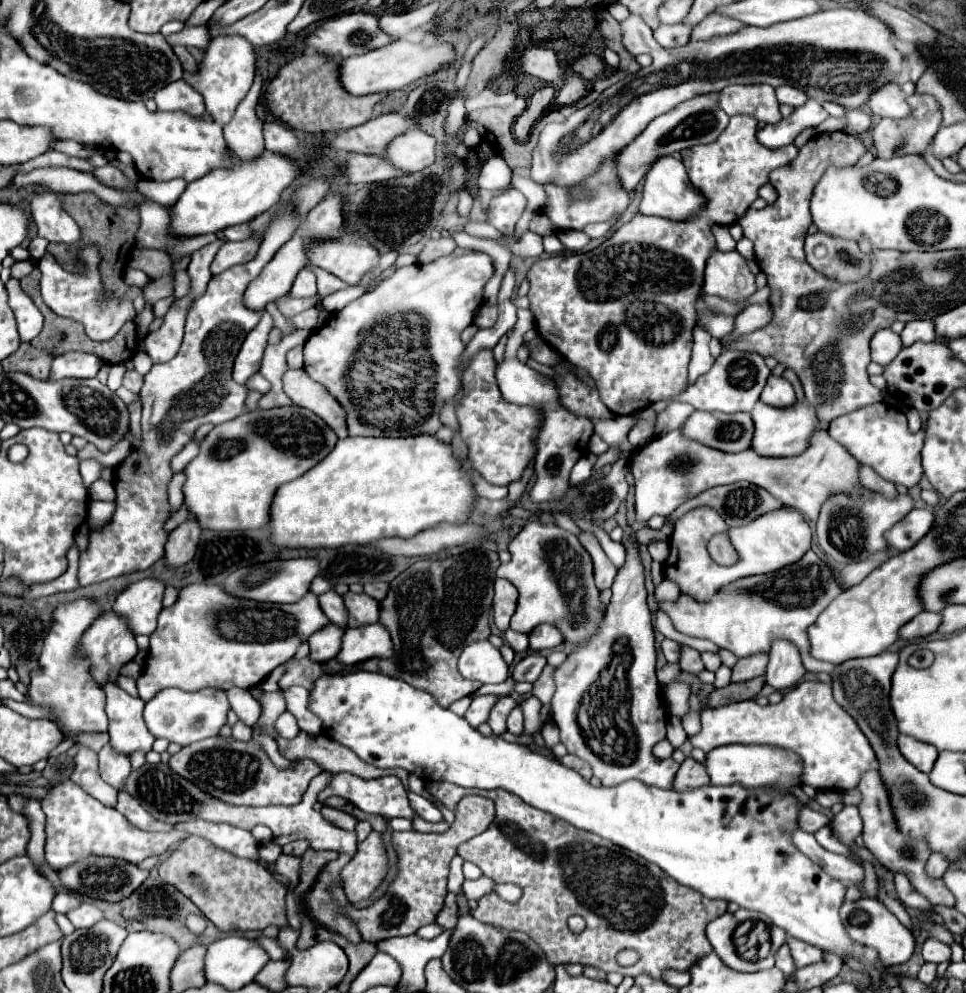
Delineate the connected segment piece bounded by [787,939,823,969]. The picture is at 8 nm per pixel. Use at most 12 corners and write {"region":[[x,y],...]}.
{"region":[[787,939],[799,969],[823,961],[823,951],[797,939]]}

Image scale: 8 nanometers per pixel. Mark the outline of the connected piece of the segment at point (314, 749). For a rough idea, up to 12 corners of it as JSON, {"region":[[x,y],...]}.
{"region":[[325,735],[279,737],[279,751],[291,761],[311,759],[329,773],[361,779],[405,777],[403,769],[363,763],[351,749]]}

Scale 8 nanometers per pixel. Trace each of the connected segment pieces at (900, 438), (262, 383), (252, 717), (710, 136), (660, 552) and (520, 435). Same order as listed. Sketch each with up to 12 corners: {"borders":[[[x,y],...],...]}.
{"borders":[[[873,403],[829,435],[885,481],[917,485],[925,431]],[[255,373],[247,387],[267,393],[271,387],[267,379]],[[233,687],[227,699],[237,717],[253,727],[261,715],[247,689]],[[717,93],[679,103],[619,153],[633,191],[659,155],[713,143],[729,123]],[[665,541],[651,543],[647,549],[653,561],[663,563],[669,555]],[[489,349],[455,407],[471,465],[509,485],[535,457],[541,415],[501,397]]]}

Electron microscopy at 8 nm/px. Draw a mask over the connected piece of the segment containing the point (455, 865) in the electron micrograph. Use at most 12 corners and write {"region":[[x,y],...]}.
{"region":[[459,855],[451,861],[449,891],[459,893],[463,885],[463,859]]}

